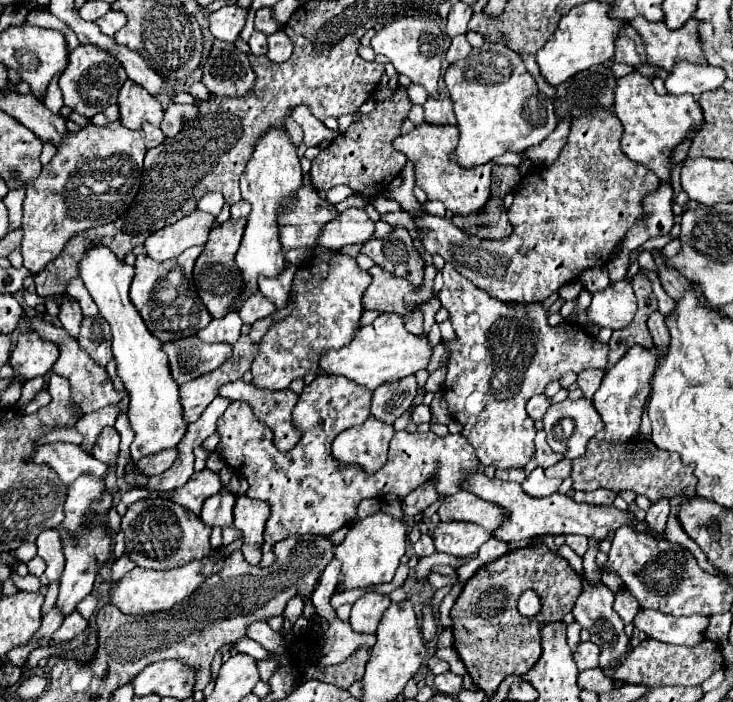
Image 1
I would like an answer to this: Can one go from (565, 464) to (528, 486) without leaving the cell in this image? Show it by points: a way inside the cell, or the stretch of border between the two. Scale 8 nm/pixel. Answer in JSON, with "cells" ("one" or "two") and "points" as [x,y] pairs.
{"cells":"two","points":[[544,470],[545,475],[547,477],[561,478],[562,480]]}

